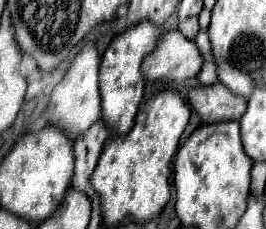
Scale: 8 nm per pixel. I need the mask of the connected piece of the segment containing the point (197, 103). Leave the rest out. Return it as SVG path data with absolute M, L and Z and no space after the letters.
M221 82L189 88L189 104L205 124L239 120L247 108L245 98L233 94Z

